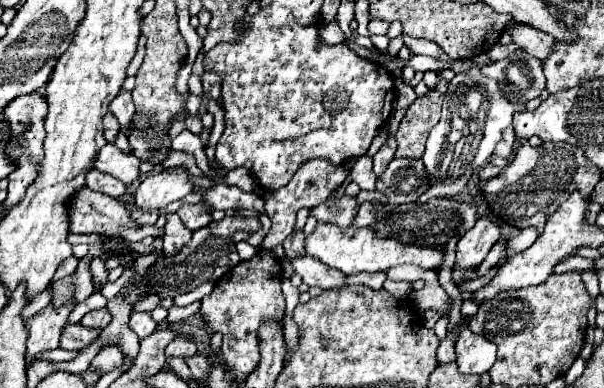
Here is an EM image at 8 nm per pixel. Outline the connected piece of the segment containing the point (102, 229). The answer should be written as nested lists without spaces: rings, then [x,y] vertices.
[[[84,187],[78,195],[76,201],[70,205],[70,231],[72,233],[104,233],[104,235],[118,235],[124,237],[126,241],[142,241],[146,237],[160,237],[164,231],[158,229],[156,225],[150,227],[140,227],[128,213],[126,205],[114,197],[108,197],[104,193],[96,193],[88,187]]]

